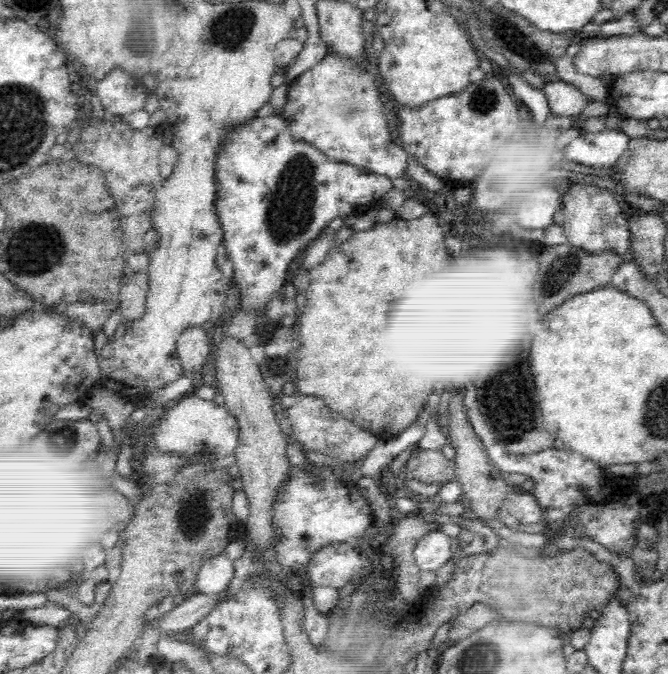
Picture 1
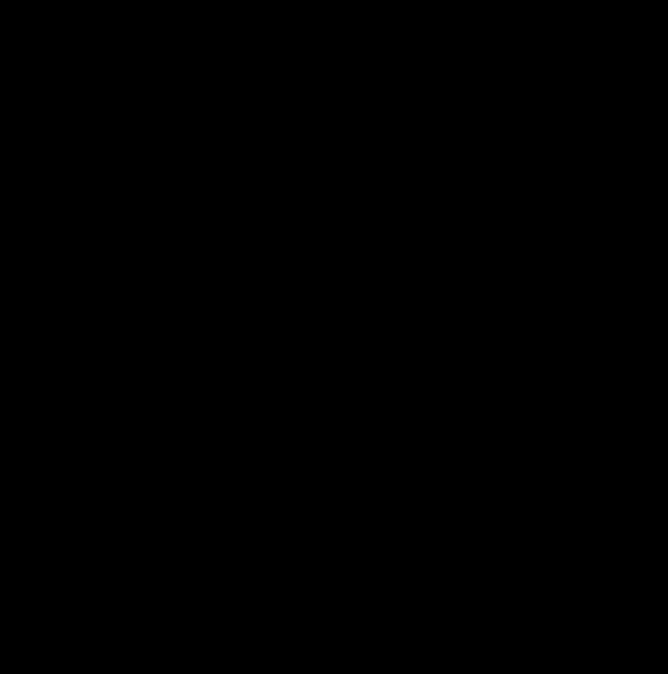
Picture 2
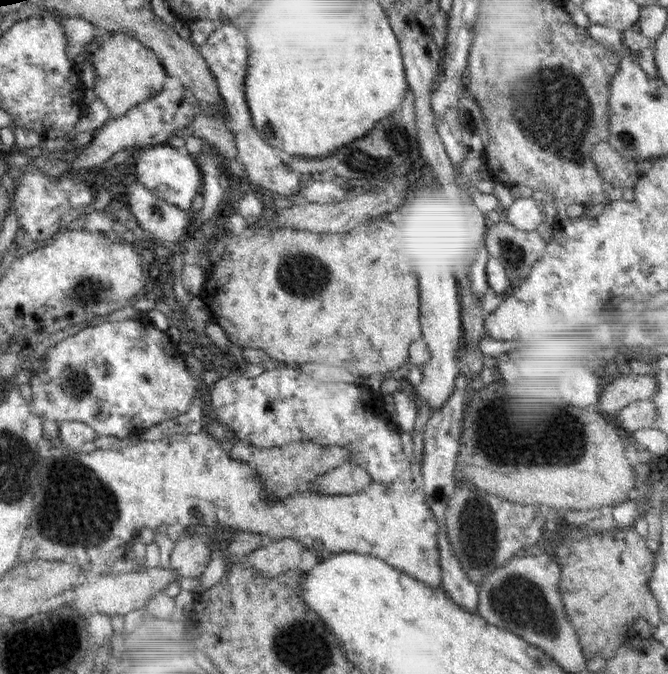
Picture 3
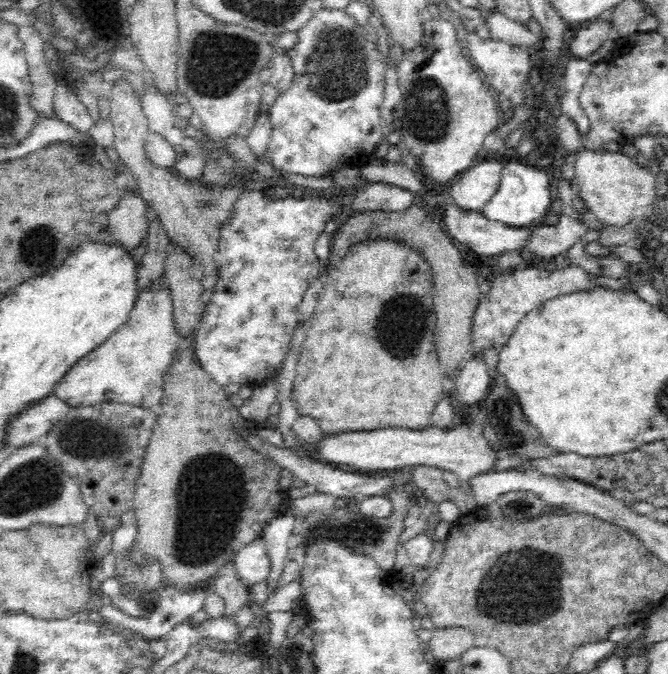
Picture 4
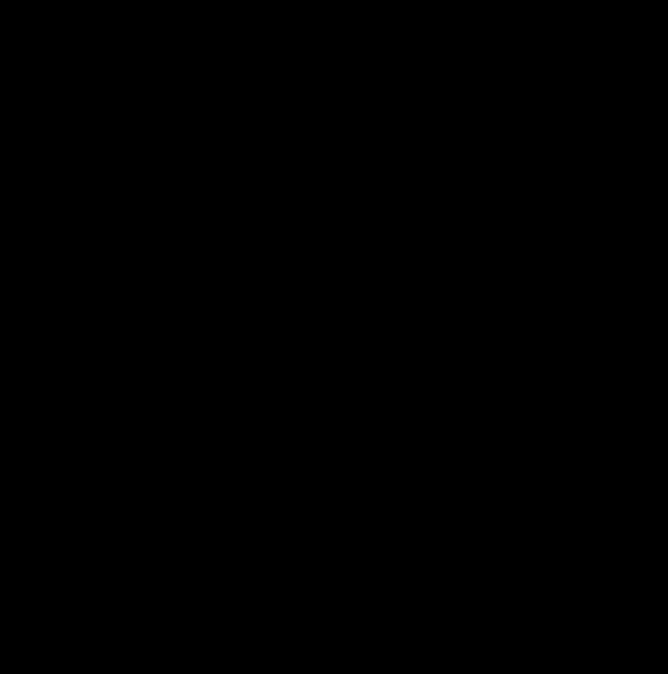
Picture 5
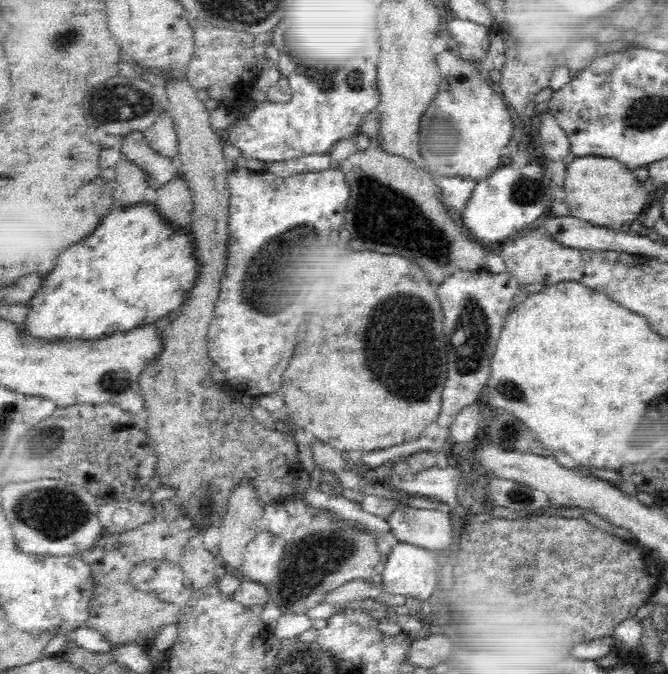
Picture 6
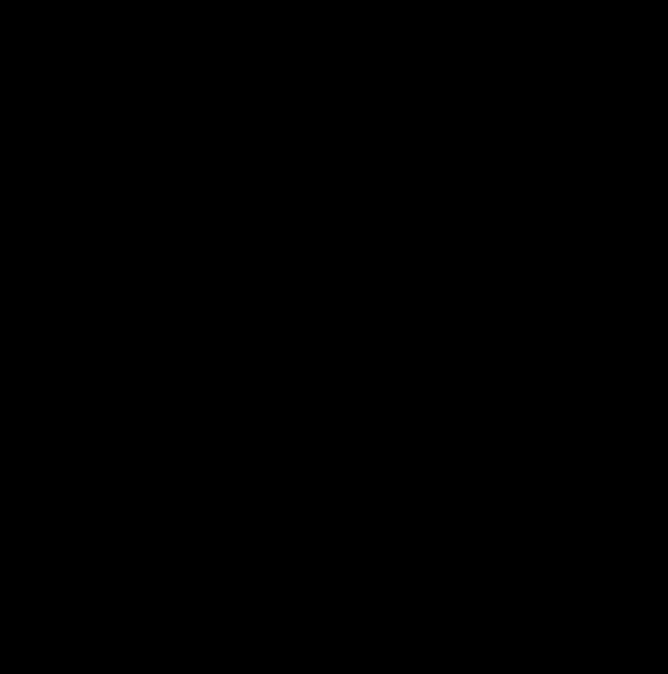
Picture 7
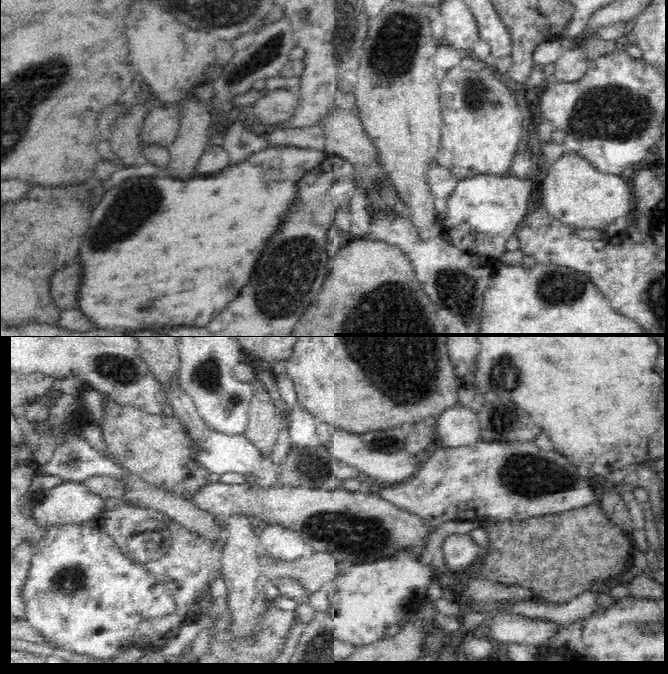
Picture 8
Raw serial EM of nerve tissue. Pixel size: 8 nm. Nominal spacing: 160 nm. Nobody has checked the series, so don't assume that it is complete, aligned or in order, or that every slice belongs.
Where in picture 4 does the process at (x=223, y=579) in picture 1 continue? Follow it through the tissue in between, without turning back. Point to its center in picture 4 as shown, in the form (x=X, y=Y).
(x=254, y=562)

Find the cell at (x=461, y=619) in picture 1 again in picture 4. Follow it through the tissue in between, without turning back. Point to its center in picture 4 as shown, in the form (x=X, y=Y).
(x=447, y=644)

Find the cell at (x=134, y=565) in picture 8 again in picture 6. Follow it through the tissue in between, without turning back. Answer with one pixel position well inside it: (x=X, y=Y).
(x=52, y=595)

